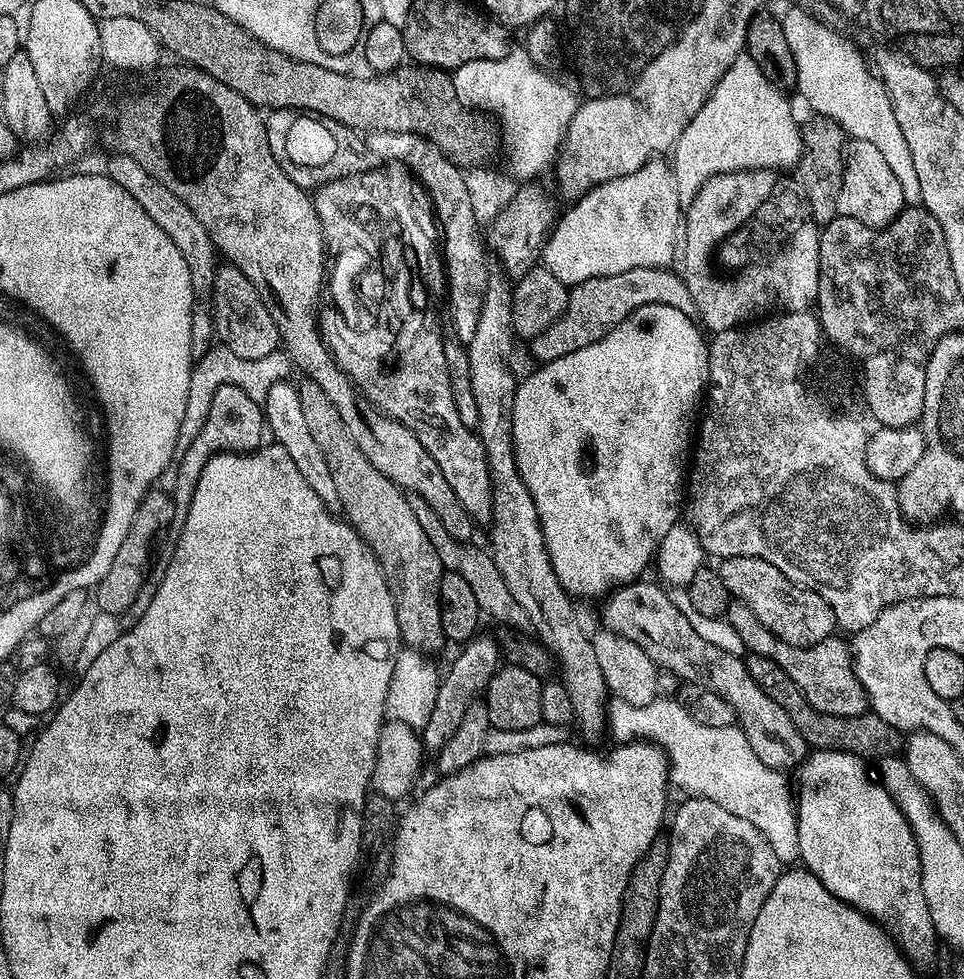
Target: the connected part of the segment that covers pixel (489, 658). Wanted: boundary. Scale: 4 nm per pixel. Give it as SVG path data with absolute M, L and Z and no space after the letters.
M485 634L477 635L467 641L460 652L460 657L443 673L438 698L434 700L434 710L430 710L430 718L422 729L423 746L425 749L439 750L448 739L462 726L462 718L466 718L468 709L481 699L488 683L496 675L496 669L502 664L502 648Z

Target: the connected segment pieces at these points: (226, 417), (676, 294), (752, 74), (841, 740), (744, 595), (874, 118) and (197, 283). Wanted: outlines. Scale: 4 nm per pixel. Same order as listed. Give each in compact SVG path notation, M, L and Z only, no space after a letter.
M224 385L214 392L213 401L210 404L209 417L202 425L197 438L191 443L185 458L179 465L178 479L171 494L174 502L174 518L172 524L179 526L186 522L190 502L194 498L194 490L198 486L198 478L202 478L202 470L206 470L206 462L214 458L219 452L235 452L243 454L255 452L265 443L266 423L262 404L250 398L250 395L238 386Z
M638 266L638 270L622 270L622 274L590 278L575 285L568 293L564 313L530 341L532 356L540 364L549 364L554 358L566 358L566 354L574 354L574 350L582 350L582 346L598 342L598 338L618 327L630 313L647 304L665 304L682 310L682 314L687 316L697 315L694 298L690 298L690 290L686 290L686 282L679 271Z
M742 54L734 58L734 62L722 74L722 78L714 86L714 90L706 98L702 110L694 114L694 118L682 130L676 139L676 147L671 149L670 163L672 173L676 176L676 185L681 201L691 202L702 190L710 178L730 174L731 172L755 172L757 170L795 169L801 156L805 153L801 125L796 125L796 116L788 105L783 91L768 80L768 75L750 58Z
M749 653L745 664L750 670L751 676L762 686L766 694L786 710L791 721L813 749L853 753L867 760L874 760L874 758L886 760L901 753L904 746L903 731L886 722L879 715L867 712L862 715L844 716L816 711L795 685L794 680L772 659L768 659L764 655Z
M725 556L719 561L719 564L720 577L733 601L750 606L750 610L754 610L754 618L758 618L758 622L762 622L762 626L766 626L766 630L770 630L778 638L782 638L782 642L790 642L790 646L795 648L809 648L837 631L836 615L832 607L812 589L805 588L803 584L796 584L790 578L786 578L786 574L782 574L782 570L778 570L778 566L753 556Z
M790 44L790 54L794 54L798 92L804 95L813 113L840 124L852 140L865 140L878 146L878 150L882 150L882 158L886 158L890 170L894 170L902 186L905 205L922 205L918 170L914 170L914 158L911 157L906 138L902 136L902 126L898 126L898 118L894 118L888 92L879 75L870 67L869 61L860 57L856 46L850 46L844 52L836 52L818 46L798 48L798 44Z
M123 154L115 155L108 160L106 174L114 182L118 182L118 186L122 186L128 191L130 198L134 198L134 202L138 202L138 206L142 206L142 210L146 210L146 214L150 214L150 218L154 218L154 222L158 222L158 226L162 226L162 230L166 230L166 234L170 234L170 242L174 242L174 246L178 246L182 258L186 258L186 266L190 266L193 289L197 293L207 293L216 283L218 253L206 226L202 226L202 222L198 222L198 218L194 218L194 210L190 210L190 206L186 206L186 202L182 202L182 198L178 198L178 194L166 190L166 186L162 186L162 182L158 182L158 178L154 178L154 174L146 174L146 170L142 170L142 166L138 166L138 162L134 162L134 158Z

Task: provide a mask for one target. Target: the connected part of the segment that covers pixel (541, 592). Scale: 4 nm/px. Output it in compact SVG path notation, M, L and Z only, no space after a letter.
M503 274L489 275L478 326L474 338L466 346L470 358L470 386L474 386L474 402L478 406L478 435L488 459L492 490L490 555L502 578L506 578L510 594L514 594L522 610L530 614L531 631L558 661L558 672L564 675L562 683L574 702L578 724L588 732L596 732L606 724L606 705L610 699L607 680L594 654L592 632L584 625L576 609L577 601L565 590L558 574L554 572L534 498L522 480L516 461L512 419L518 376L512 373L513 287L509 277Z

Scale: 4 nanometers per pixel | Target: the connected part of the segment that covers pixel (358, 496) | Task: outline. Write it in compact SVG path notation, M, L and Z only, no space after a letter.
M304 378L301 381L298 389L303 416L311 437L318 442L330 466L340 499L339 511L346 517L347 523L352 525L352 529L365 540L382 566L390 594L394 598L401 641L407 647L416 648L425 654L436 654L446 644L440 613L440 578L446 569L440 563L438 550L434 550L434 542L426 538L426 530L422 530L404 489L398 487L389 476L379 472L368 461L366 454L358 450L358 442L354 442L346 422L342 422L338 406L330 402L326 390L322 390L322 386L313 380Z

